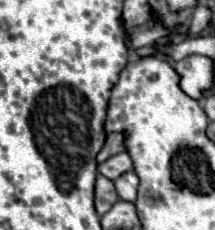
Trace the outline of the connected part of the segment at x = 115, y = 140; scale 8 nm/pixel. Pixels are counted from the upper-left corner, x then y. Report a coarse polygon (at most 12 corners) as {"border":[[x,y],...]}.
{"border":[[110,133],[102,151],[98,163],[124,151],[124,133]]}

